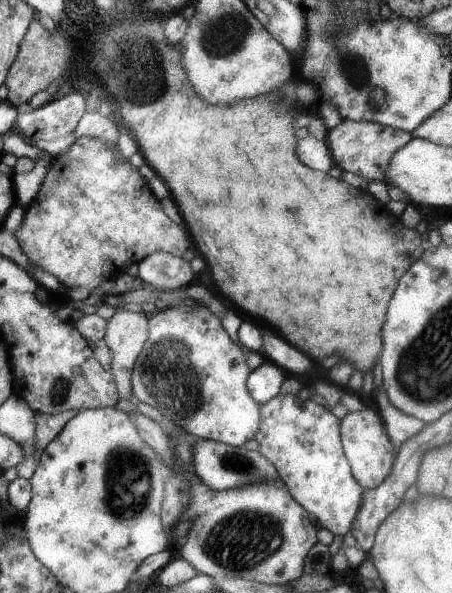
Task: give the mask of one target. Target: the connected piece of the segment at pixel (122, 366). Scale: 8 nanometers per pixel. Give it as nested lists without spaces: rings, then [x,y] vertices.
[[[119,309],[108,321],[104,340],[113,356],[110,372],[123,399],[136,401],[132,383],[134,368],[147,336],[150,336],[150,328],[143,312]]]

